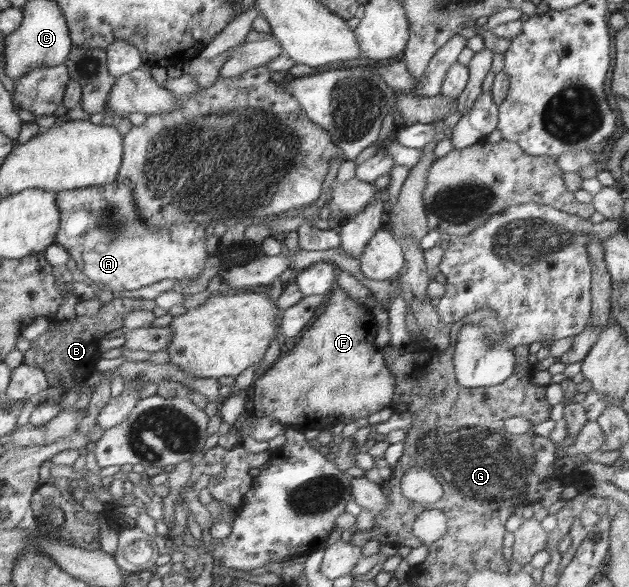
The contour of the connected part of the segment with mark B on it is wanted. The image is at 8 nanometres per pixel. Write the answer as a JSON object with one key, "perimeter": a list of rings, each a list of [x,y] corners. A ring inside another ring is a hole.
{"perimeter":[[[128,297],[113,298],[101,304],[93,316],[76,316],[76,322],[59,322],[52,325],[52,329],[41,334],[28,345],[24,353],[23,362],[42,369],[46,373],[49,388],[56,388],[58,394],[67,392],[76,385],[88,381],[95,373],[96,362],[100,362],[100,331],[118,333],[124,329],[124,315],[134,310],[152,311],[156,303],[154,300],[134,299]]]}

